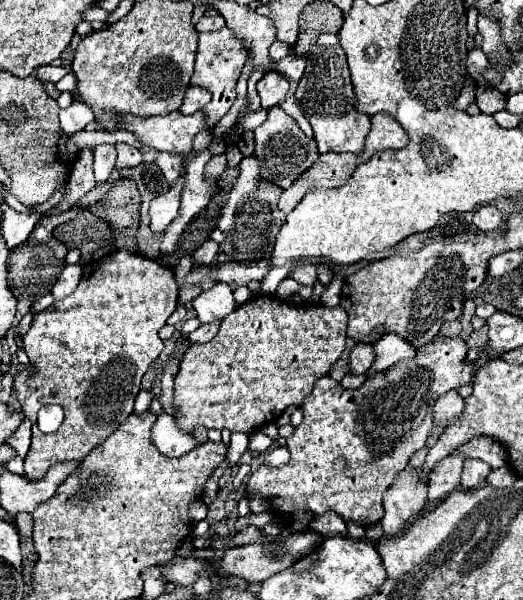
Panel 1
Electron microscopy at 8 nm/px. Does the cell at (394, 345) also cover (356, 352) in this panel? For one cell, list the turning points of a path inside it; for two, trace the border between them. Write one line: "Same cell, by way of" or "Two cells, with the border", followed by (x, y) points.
Two cells, with the border (365, 375), (367, 369), (370, 369), (371, 363), (374, 363), (375, 360), (373, 345)

